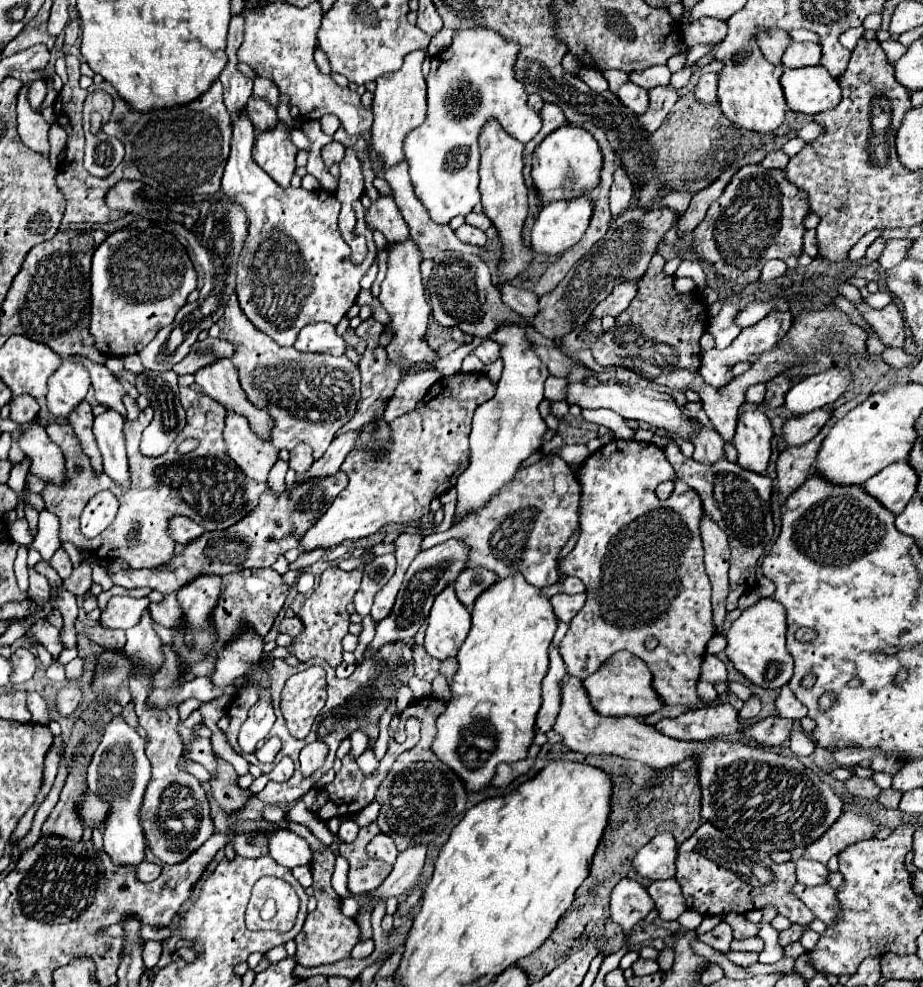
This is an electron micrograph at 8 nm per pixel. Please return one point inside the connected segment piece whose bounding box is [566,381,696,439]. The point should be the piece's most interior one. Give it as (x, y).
(657, 408)

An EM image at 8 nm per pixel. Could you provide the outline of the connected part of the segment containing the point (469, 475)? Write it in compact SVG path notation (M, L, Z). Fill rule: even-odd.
M504 325L490 335L502 349L502 379L498 383L496 395L480 405L474 413L472 433L470 433L470 465L458 477L456 491L456 515L472 509L476 513L488 503L488 499L506 483L512 481L520 463L540 449L542 435L546 433L546 423L538 413L538 405L544 399L544 381L550 375L540 357L530 349L526 341L526 331L522 325Z

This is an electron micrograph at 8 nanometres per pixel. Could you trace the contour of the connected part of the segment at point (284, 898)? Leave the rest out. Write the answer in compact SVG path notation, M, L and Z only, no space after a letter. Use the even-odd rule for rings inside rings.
M262 877L256 881L254 889L252 889L252 897L246 909L246 925L248 929L274 929L274 931L290 931L294 921L296 921L296 913L298 913L298 897L294 893L294 889L276 877ZM272 899L278 905L278 913L276 917L272 917L270 921L262 921L260 919L260 911L262 905Z

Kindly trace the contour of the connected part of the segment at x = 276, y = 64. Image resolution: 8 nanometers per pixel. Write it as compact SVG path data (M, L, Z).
M270 3L256 11L244 11L244 35L242 45L238 49L238 59L248 63L256 75L274 81L280 93L288 93L292 105L300 107L300 115L304 119L320 119L326 113L336 115L342 121L342 127L348 135L362 137L368 143L372 171L378 177L378 169L382 161L372 151L370 141L370 127L372 127L372 109L362 107L360 97L356 91L348 87L340 87L332 81L330 75L322 75L314 63L314 49L316 49L316 33L320 29L322 9L320 3L308 5L304 9L294 9L294 5L286 3Z

